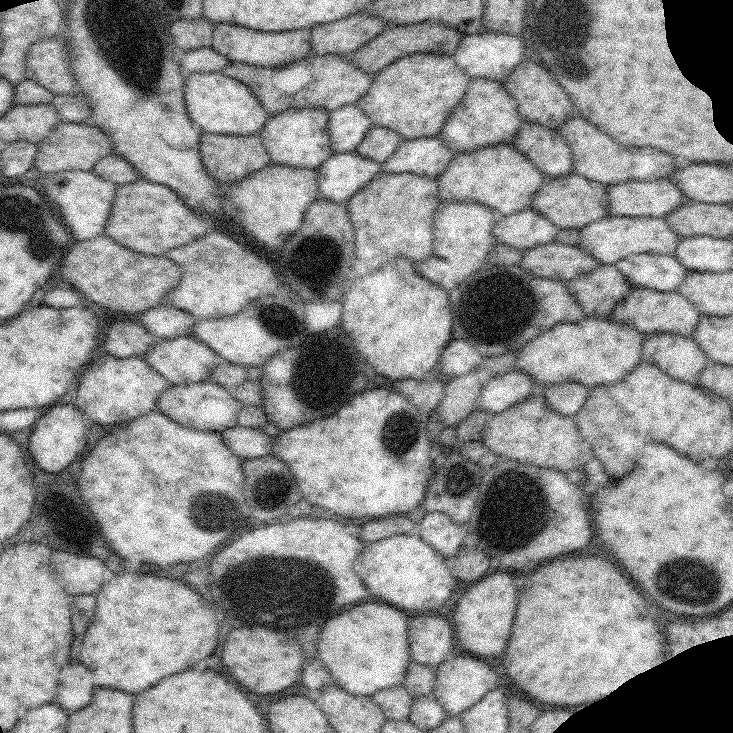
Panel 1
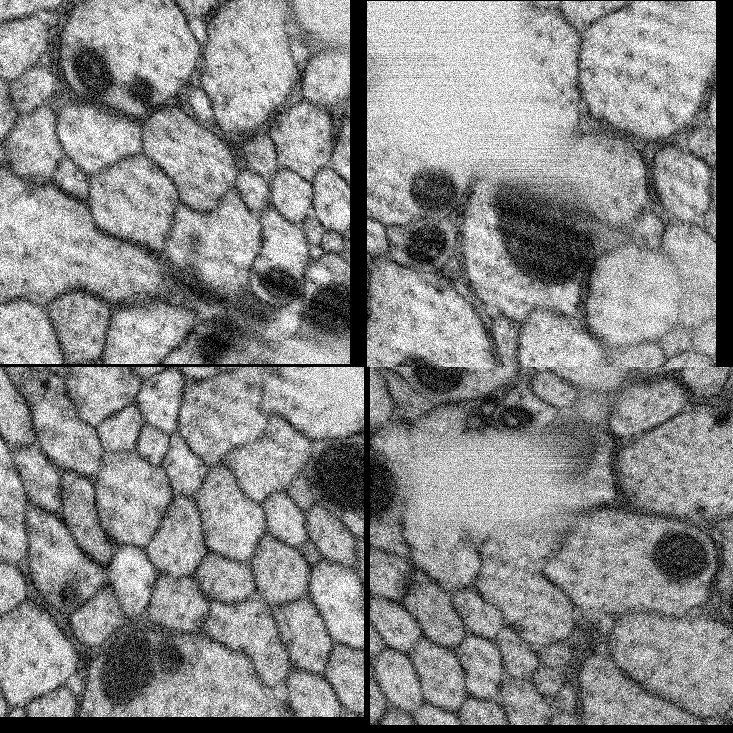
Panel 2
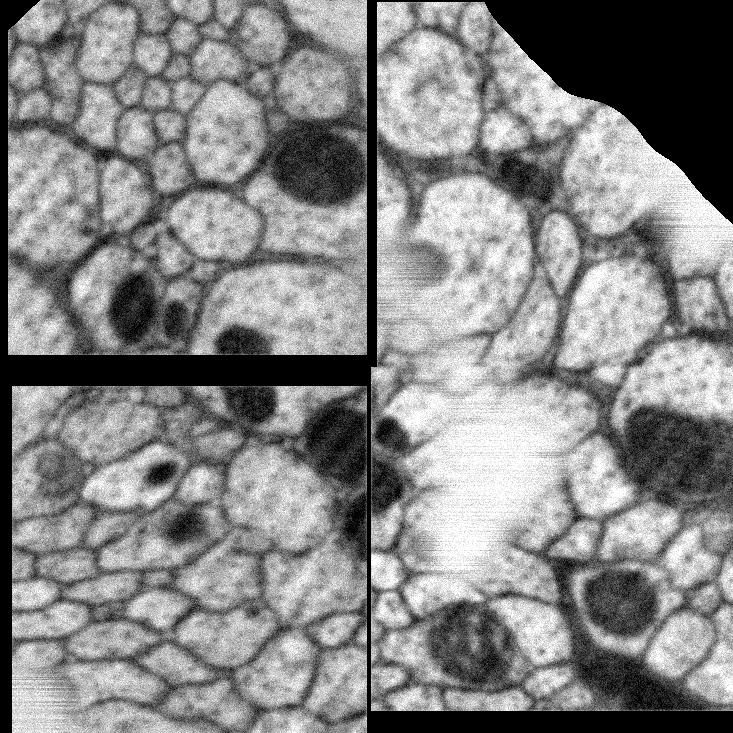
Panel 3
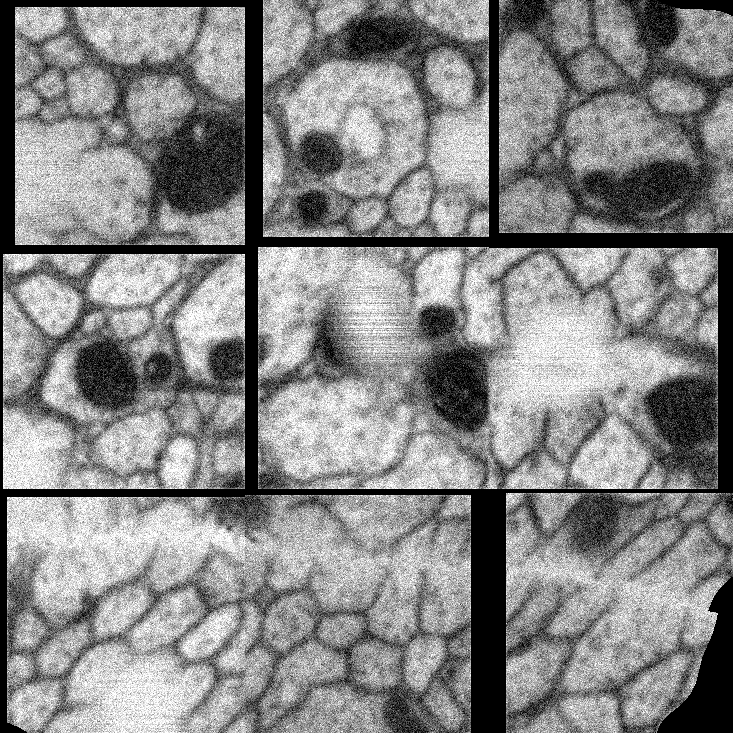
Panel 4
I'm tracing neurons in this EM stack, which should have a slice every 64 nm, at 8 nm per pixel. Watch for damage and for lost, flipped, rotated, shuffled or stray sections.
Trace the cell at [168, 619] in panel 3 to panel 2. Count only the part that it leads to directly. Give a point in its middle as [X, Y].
[284, 521]

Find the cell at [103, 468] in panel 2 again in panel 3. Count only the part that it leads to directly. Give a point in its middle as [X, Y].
[352, 680]

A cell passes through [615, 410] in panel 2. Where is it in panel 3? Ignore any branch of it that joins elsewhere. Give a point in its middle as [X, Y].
[126, 202]

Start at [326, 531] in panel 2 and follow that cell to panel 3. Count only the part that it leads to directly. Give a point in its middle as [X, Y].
[119, 587]

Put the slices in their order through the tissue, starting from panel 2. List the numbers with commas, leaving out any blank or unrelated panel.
2, 1, 4, 3

